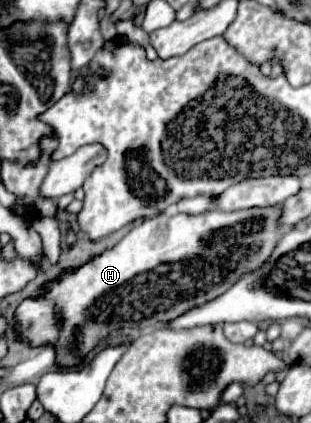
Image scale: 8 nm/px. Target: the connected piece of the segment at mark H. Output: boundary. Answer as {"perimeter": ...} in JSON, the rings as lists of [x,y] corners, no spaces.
{"perimeter":[[[270,206],[270,208],[248,208],[248,210],[238,210],[238,212],[222,212],[222,210],[208,210],[202,214],[176,214],[176,216],[166,216],[166,214],[158,214],[154,218],[144,220],[142,224],[134,226],[114,248],[104,250],[102,254],[92,256],[88,262],[84,262],[78,268],[70,268],[64,270],[60,278],[50,280],[42,286],[42,294],[36,296],[28,296],[22,300],[22,304],[16,308],[16,336],[20,342],[28,342],[32,348],[34,346],[54,346],[56,348],[56,366],[60,368],[76,368],[84,362],[86,354],[92,352],[106,334],[116,334],[122,328],[146,328],[152,326],[156,322],[170,322],[182,314],[186,314],[192,308],[198,308],[218,296],[222,296],[232,284],[236,284],[244,274],[254,272],[258,268],[264,266],[264,262],[270,258],[272,250],[276,248],[276,244],[280,242],[280,226],[278,226],[278,218],[282,216],[282,208],[280,206]]]}

